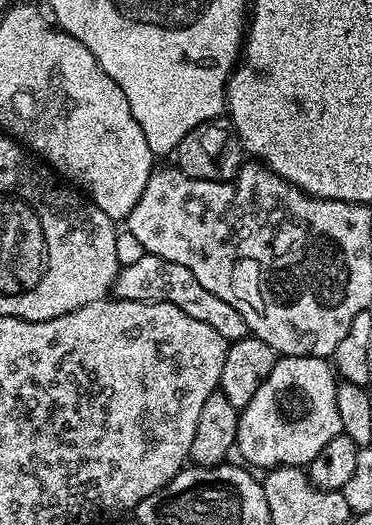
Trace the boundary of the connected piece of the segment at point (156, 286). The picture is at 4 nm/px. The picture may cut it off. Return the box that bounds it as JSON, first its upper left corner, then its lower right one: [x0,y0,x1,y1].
[112,253,250,341]

